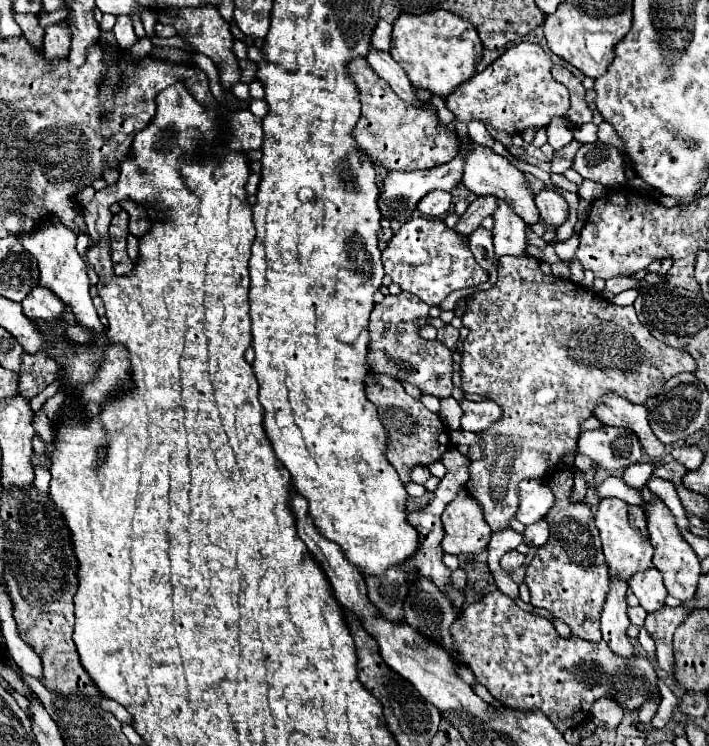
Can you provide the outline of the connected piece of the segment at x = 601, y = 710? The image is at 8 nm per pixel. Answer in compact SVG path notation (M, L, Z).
M603 697L599 701L595 701L593 709L591 709L591 721L595 723L595 727L601 729L615 729L623 719L623 709L609 697Z

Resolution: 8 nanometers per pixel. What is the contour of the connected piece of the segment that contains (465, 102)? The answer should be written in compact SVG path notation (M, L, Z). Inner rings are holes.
M527 41L517 43L499 59L495 59L483 73L477 73L469 81L459 85L445 99L445 105L461 123L477 119L511 135L521 133L527 127L541 129L553 117L563 117L569 109L569 93L551 77L551 67L553 63L549 55L539 45Z

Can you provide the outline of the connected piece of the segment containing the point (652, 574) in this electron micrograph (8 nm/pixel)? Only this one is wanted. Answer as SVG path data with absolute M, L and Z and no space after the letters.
M647 569L643 573L635 573L635 577L631 577L629 583L633 595L639 599L639 605L647 611L659 611L665 603L667 597L667 589L663 585L663 577L657 569Z

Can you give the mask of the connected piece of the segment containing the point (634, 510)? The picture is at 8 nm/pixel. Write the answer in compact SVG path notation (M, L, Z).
M629 505L629 521L631 521L631 527L633 529L639 529L641 533L645 533L645 525L647 525L647 519L645 519L645 513L639 505Z

